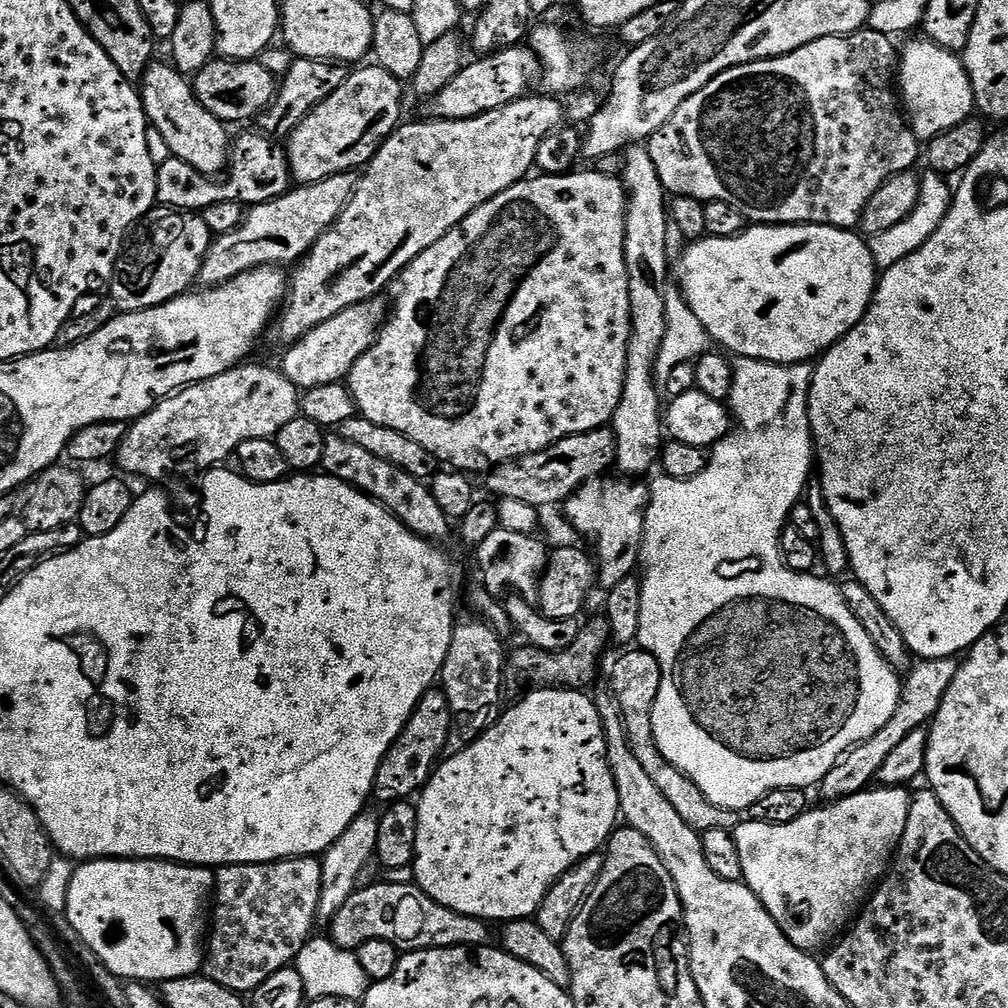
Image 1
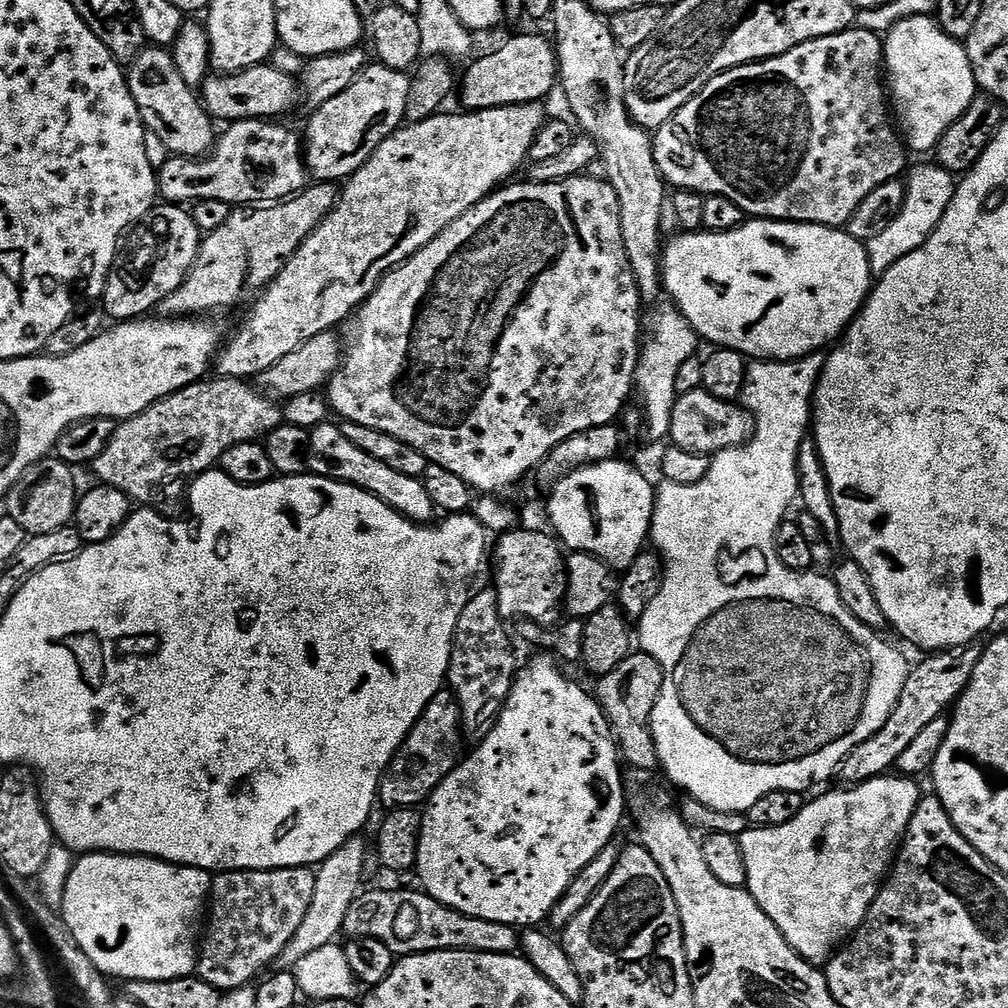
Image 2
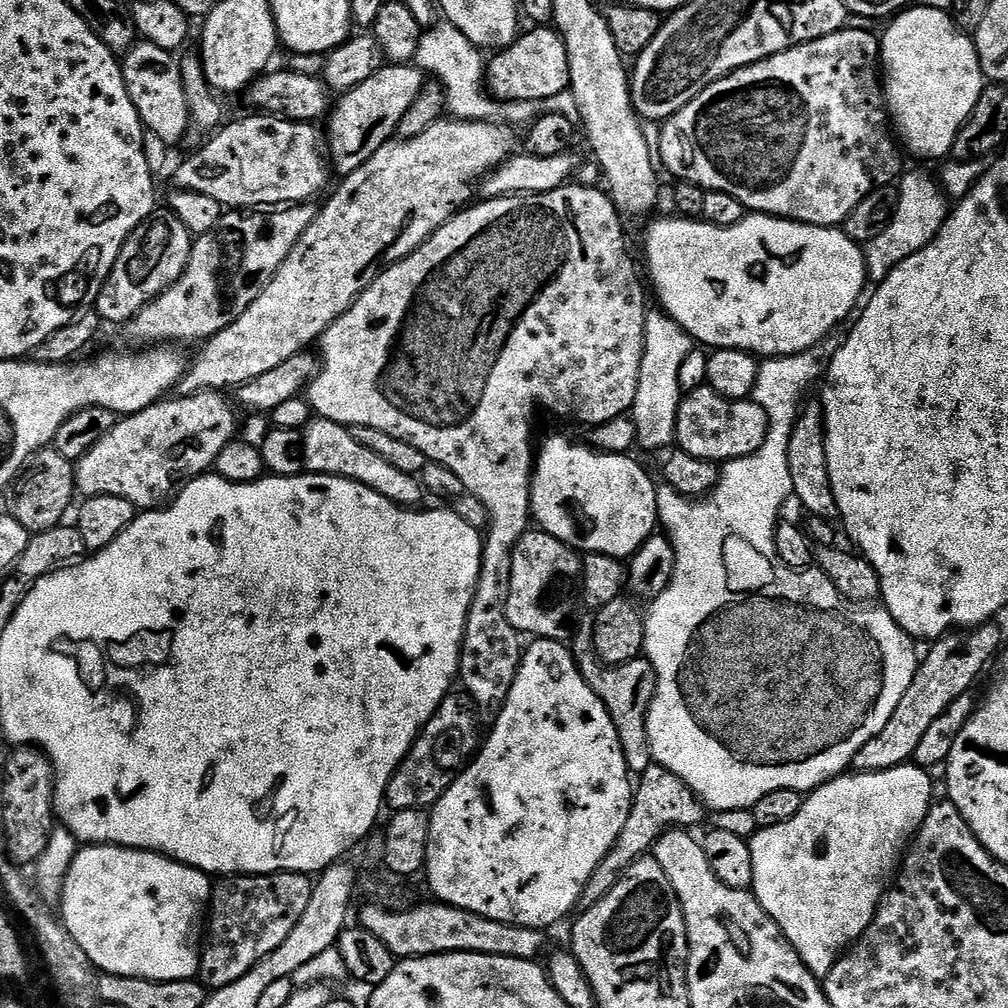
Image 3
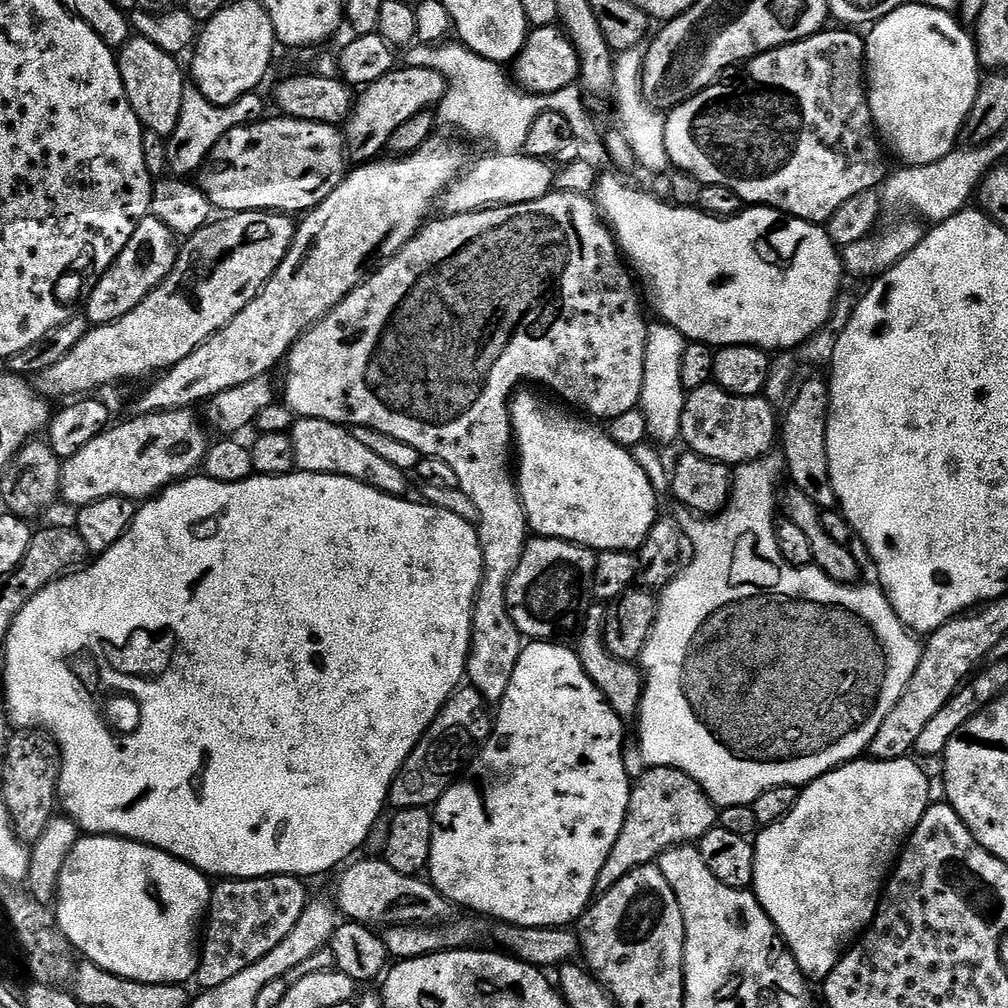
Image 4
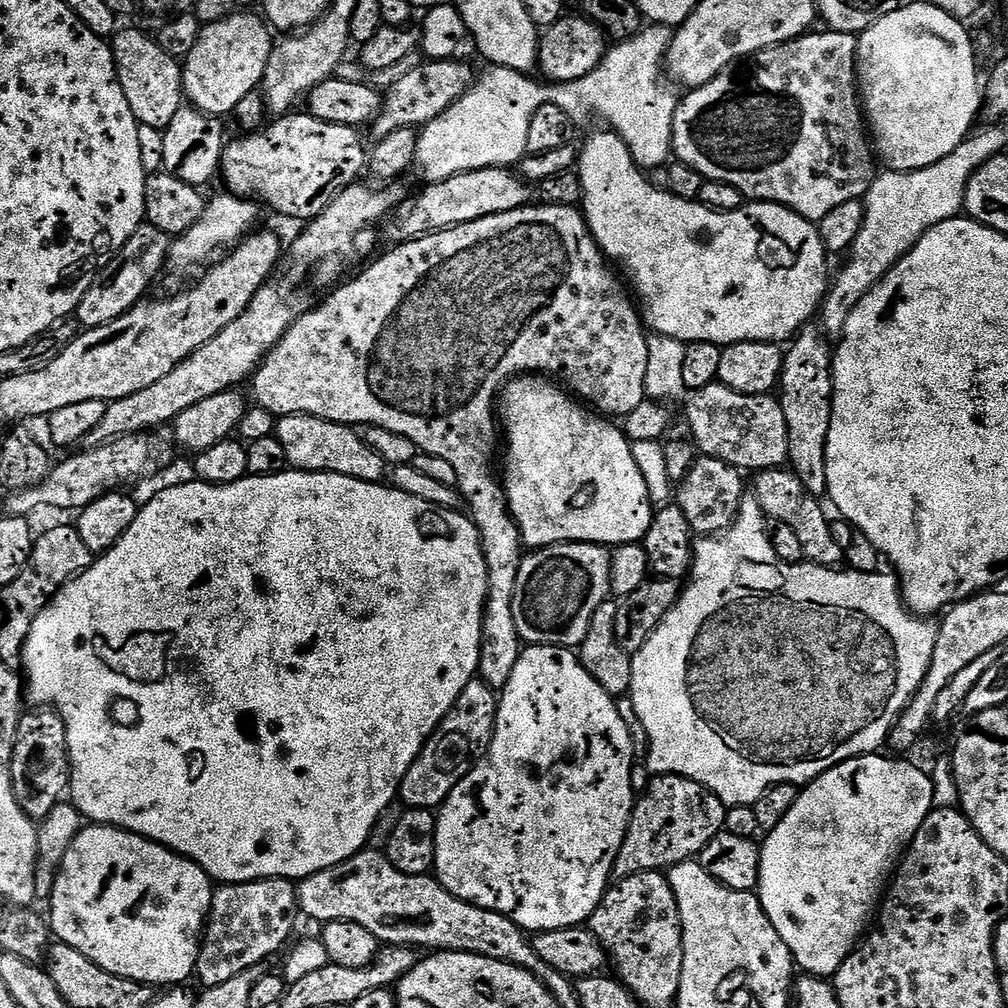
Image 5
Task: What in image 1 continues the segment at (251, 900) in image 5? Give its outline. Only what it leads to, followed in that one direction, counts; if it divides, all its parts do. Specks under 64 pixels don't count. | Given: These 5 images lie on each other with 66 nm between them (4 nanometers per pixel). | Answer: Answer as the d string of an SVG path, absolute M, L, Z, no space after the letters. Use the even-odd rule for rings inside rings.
M295 856L289 860L275 860L269 864L226 864L217 867L214 872L214 908L216 904L216 913L210 916L210 936L212 932L212 941L206 944L206 959L202 964L203 975L209 980L218 982L218 986L226 986L231 992L237 994L251 994L270 974L278 970L289 967L295 961L297 954L302 950L302 946L313 935L312 923L317 923L318 917L318 898L322 894L322 866L320 860L315 856Z

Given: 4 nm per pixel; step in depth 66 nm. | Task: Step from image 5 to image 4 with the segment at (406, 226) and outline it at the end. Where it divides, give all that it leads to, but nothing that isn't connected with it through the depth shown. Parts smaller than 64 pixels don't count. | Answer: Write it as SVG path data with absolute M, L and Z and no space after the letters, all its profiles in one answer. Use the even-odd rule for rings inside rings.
M501 152L484 156L476 165L465 167L440 195L438 208L444 216L481 212L487 208L514 206L534 202L553 191L554 168L547 160L525 156L520 152Z

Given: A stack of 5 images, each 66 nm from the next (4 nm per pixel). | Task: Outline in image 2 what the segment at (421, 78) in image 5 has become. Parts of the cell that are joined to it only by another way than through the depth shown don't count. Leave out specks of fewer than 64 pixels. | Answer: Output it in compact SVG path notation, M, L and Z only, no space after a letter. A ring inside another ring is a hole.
M372 62L342 94L315 109L308 120L308 129L302 132L304 162L309 173L320 182L344 182L354 175L384 139L405 123L411 81L408 72L395 72L384 64Z

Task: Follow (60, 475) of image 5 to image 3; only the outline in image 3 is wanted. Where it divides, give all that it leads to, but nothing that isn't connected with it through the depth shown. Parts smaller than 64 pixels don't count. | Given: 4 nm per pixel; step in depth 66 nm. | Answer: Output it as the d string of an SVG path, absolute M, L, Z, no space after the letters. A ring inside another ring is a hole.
M209 390L193 396L177 395L176 400L165 398L146 406L146 410L125 415L117 419L116 425L101 438L81 460L75 461L76 490L81 497L110 494L118 498L126 498L140 510L152 510L157 507L160 492L168 488L179 476L195 478L207 473L213 467L222 450L230 441L237 439L236 412L233 401L228 400L223 391Z

